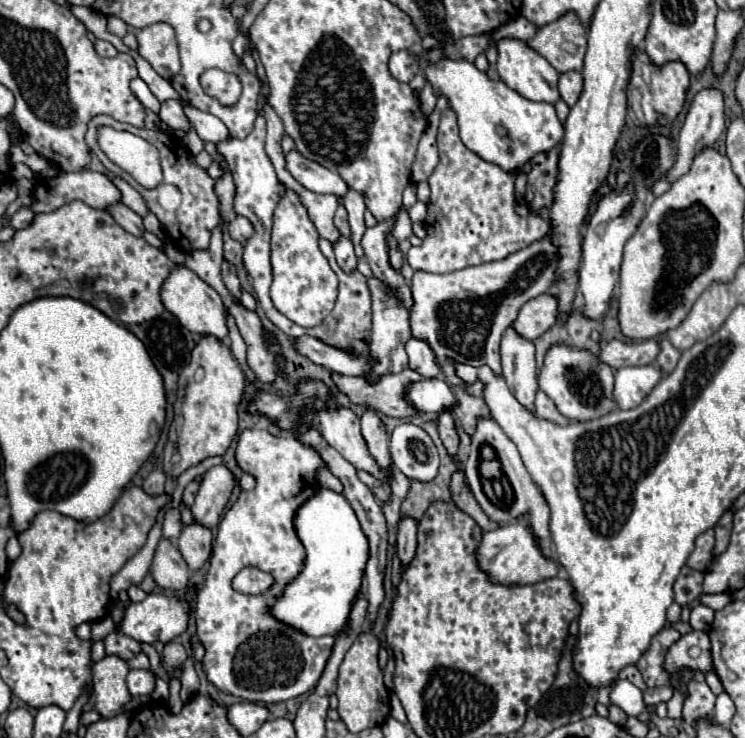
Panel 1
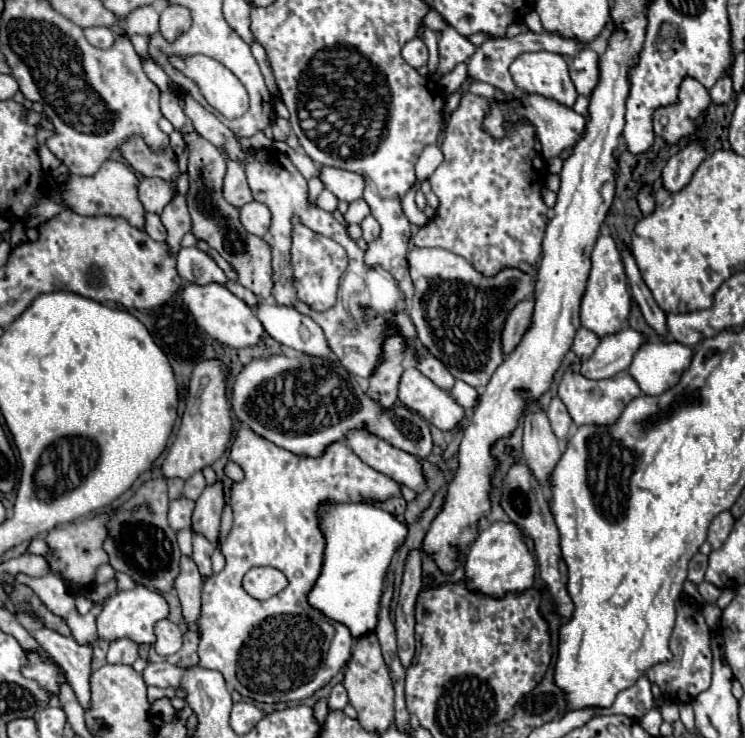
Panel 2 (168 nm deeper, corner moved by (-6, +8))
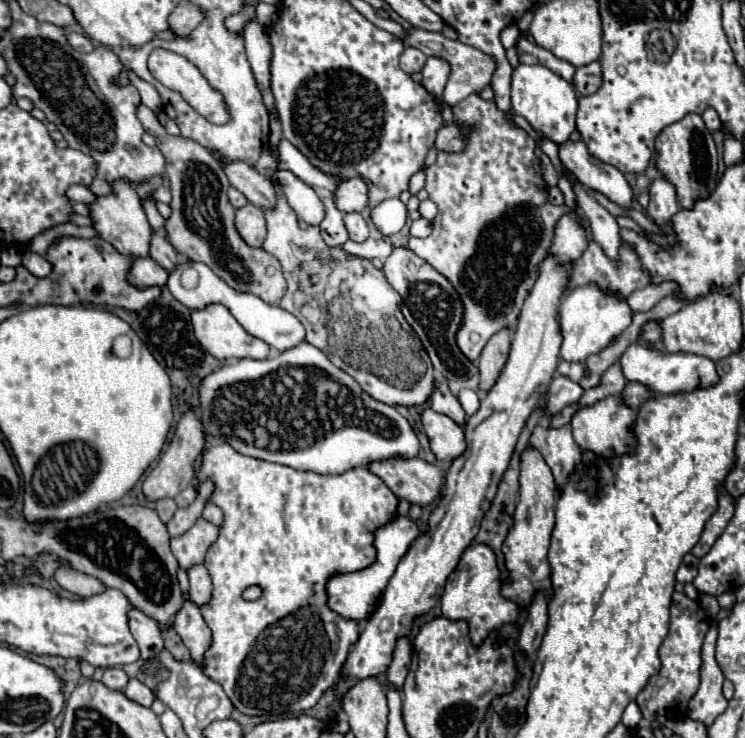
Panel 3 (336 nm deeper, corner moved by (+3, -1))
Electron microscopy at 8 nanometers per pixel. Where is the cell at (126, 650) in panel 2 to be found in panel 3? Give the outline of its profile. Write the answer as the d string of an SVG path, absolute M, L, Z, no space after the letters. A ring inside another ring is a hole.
M105 668L105 674L103 674L101 682L111 690L123 690L127 680L129 680L129 676L125 674L123 668Z

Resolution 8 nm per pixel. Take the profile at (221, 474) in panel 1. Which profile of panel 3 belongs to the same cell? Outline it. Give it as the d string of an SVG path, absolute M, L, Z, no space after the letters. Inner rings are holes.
M197 518L197 522L183 536L171 538L171 550L177 562L183 568L201 564L209 546L217 540L217 534L219 534L217 526L213 526L205 518Z

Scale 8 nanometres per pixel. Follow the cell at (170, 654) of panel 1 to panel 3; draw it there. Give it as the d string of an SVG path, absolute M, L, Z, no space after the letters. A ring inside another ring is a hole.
M131 610L129 630L139 644L143 660L151 660L151 658L159 656L159 652L163 650L163 632L161 632L157 620L143 614L141 610Z

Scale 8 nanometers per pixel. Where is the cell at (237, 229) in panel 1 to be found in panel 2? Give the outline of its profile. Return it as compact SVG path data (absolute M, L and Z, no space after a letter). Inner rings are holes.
M252 201L240 209L240 221L252 235L264 237L264 233L268 231L268 225L270 225L270 211L264 203Z

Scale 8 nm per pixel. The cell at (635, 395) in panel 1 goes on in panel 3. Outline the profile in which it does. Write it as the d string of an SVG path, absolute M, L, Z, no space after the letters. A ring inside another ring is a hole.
M637 342L623 352L619 364L629 382L639 382L655 394L677 394L679 390L691 390L691 386L711 386L719 380L719 376L715 374L715 362L709 358L687 354L687 352L659 354L657 350L645 348Z

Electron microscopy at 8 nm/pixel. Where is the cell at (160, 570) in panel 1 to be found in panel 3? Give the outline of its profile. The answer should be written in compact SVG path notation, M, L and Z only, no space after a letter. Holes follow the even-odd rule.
M183 600L183 606L175 614L173 628L181 636L183 644L189 648L191 658L197 664L201 664L203 652L207 650L207 646L211 642L211 630L205 624L199 608L191 600Z

